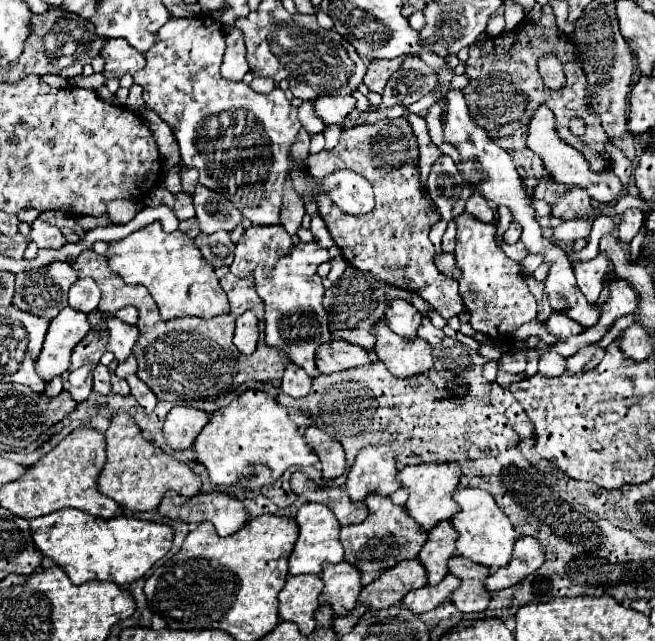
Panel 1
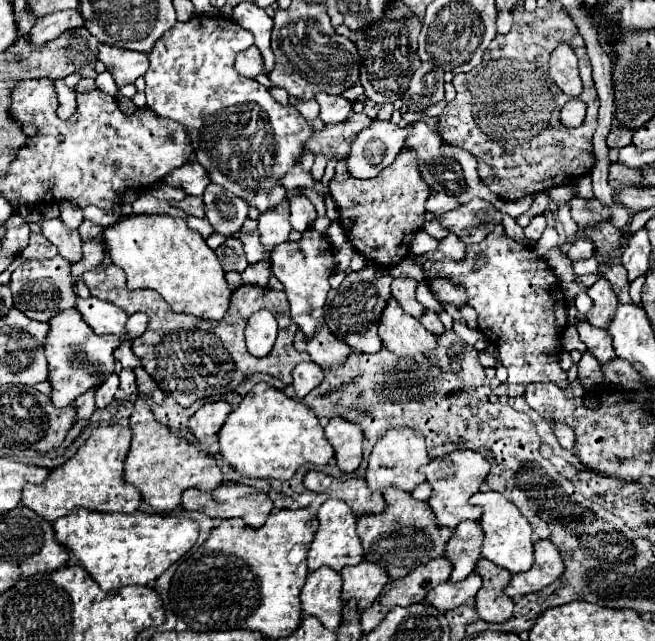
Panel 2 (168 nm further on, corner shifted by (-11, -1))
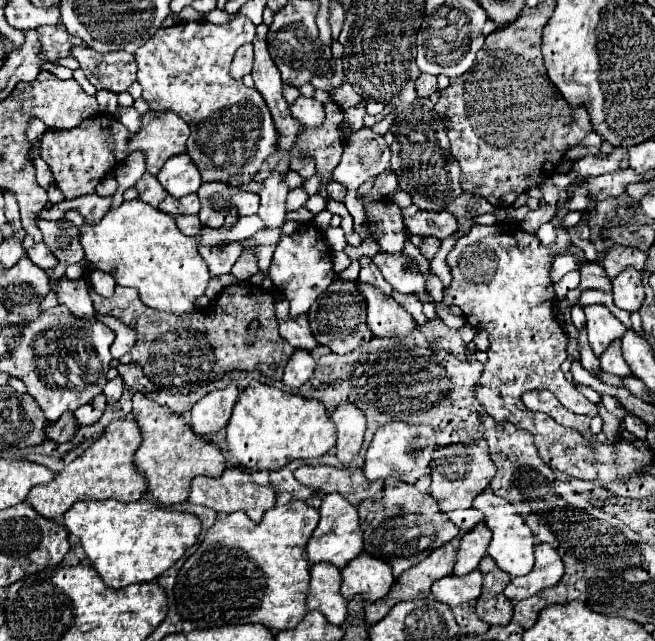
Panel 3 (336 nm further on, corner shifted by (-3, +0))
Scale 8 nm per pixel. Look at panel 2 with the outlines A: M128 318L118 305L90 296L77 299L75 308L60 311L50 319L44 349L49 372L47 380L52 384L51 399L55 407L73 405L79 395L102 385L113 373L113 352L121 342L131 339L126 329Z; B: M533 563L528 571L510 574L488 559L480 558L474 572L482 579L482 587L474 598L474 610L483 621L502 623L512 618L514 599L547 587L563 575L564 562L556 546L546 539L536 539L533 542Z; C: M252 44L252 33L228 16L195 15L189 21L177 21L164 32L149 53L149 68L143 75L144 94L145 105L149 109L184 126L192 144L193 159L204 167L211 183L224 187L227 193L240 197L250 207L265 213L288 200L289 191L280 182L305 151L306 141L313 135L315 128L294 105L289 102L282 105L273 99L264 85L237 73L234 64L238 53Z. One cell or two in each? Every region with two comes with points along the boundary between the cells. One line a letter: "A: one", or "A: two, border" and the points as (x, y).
A: two, border (76, 307), (81, 314), (81, 318), (97, 334), (113, 335), (120, 342)
B: two, border (512, 574), (502, 590), (513, 599)
C: one

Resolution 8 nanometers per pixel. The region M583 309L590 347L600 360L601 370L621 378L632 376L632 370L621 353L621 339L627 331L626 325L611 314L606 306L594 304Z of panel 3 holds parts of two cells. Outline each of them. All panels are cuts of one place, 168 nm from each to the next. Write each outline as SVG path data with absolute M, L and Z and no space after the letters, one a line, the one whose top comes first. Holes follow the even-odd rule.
M594 304L585 306L583 309L584 314L586 314L585 328L590 347L596 358L600 358L600 355L608 349L608 346L611 346L612 341L621 341L627 327L611 314L606 306Z
M612 341L611 346L600 355L601 370L610 374L615 374L621 378L632 376L630 366L625 362L621 353L621 341Z

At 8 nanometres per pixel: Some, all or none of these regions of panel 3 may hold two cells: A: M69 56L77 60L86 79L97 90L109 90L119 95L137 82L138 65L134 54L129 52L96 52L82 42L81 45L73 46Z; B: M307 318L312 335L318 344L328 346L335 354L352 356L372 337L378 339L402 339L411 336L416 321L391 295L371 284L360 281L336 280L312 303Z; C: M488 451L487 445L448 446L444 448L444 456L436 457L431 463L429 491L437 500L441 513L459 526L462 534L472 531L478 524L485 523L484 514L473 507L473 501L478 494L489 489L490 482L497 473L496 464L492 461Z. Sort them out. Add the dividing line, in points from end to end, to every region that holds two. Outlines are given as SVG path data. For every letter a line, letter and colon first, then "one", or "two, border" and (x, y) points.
A: one
B: two, border (357, 281), (356, 287), (365, 302), (366, 324), (373, 336)
C: one

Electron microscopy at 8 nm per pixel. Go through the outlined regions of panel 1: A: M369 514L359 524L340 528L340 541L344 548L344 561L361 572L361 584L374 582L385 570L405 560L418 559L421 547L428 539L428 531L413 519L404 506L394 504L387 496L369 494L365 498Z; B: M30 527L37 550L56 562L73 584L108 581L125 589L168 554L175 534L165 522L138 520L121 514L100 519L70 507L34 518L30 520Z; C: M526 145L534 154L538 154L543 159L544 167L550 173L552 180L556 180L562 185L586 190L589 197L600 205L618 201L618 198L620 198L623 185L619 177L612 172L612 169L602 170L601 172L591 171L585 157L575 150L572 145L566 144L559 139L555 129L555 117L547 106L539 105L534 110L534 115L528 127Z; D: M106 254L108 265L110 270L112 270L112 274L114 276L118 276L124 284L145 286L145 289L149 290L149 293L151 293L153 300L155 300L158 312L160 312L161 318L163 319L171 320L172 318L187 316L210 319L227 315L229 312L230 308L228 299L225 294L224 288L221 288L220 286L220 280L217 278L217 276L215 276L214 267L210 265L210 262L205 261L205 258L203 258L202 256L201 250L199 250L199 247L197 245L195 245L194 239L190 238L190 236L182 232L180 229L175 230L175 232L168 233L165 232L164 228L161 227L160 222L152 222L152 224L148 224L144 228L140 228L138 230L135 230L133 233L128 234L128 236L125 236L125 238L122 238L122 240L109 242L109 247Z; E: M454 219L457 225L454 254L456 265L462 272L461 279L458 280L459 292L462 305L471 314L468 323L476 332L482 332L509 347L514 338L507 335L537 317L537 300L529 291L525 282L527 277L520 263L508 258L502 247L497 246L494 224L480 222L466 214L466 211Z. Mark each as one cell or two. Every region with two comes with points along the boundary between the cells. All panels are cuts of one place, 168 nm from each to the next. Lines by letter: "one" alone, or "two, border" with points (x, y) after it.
A: one
B: one
C: one
D: one
E: one

